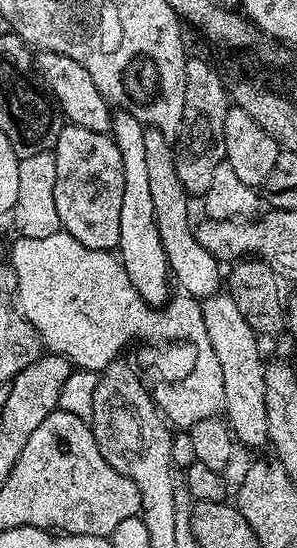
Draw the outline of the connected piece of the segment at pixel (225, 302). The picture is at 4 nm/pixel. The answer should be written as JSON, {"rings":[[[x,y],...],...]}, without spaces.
{"rings":[[[219,292],[202,302],[204,326],[208,328],[208,340],[212,340],[212,348],[216,352],[216,360],[220,360],[220,372],[224,376],[224,418],[228,423],[235,439],[246,446],[266,446],[269,443],[268,408],[264,400],[264,372],[267,363],[262,362],[262,350],[258,347],[259,335],[244,320],[240,308],[236,308],[236,300],[230,298],[229,293]]]}

